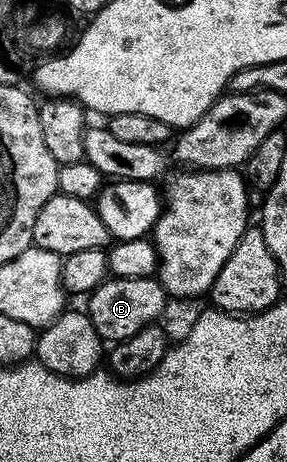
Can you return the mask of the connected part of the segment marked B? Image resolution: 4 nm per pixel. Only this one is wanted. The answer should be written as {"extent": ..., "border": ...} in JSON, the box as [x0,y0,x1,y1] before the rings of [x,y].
{"extent":[84,276,168,344],"border":[[[110,276],[92,291],[85,302],[84,313],[92,320],[92,328],[96,328],[103,343],[113,344],[126,342],[136,336],[140,328],[155,325],[166,310],[168,295],[157,277],[128,280]]]}

